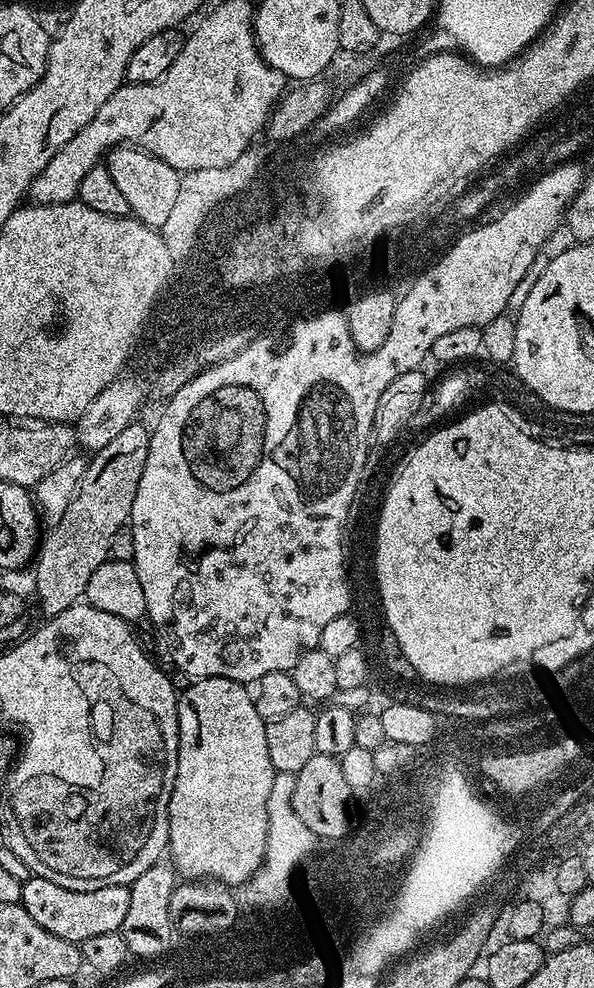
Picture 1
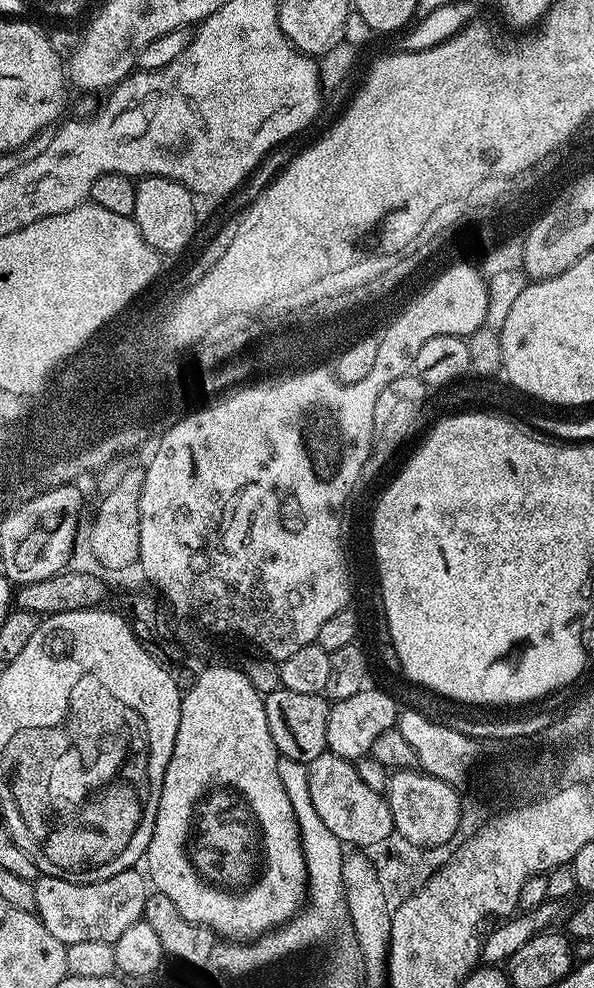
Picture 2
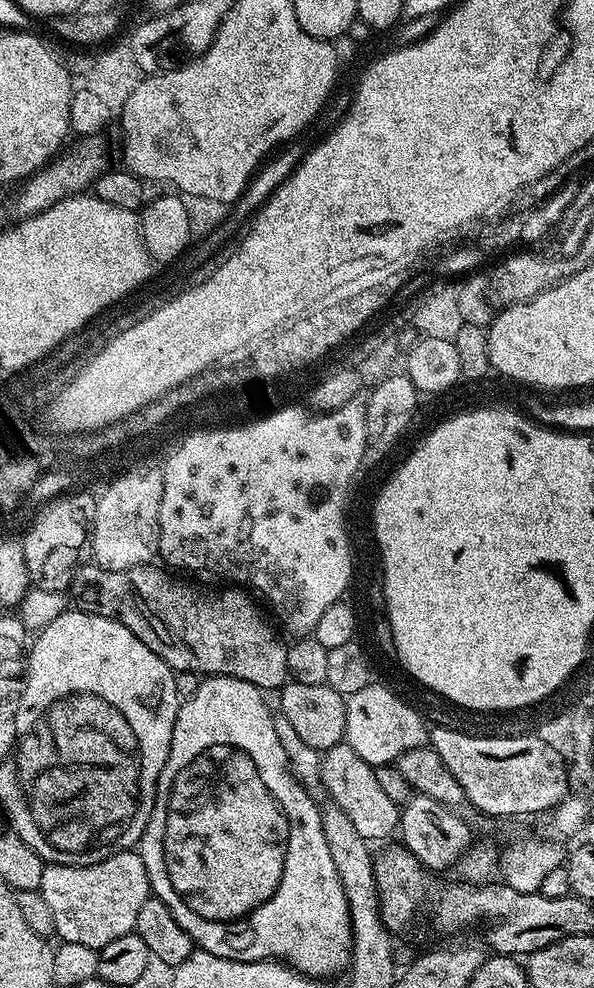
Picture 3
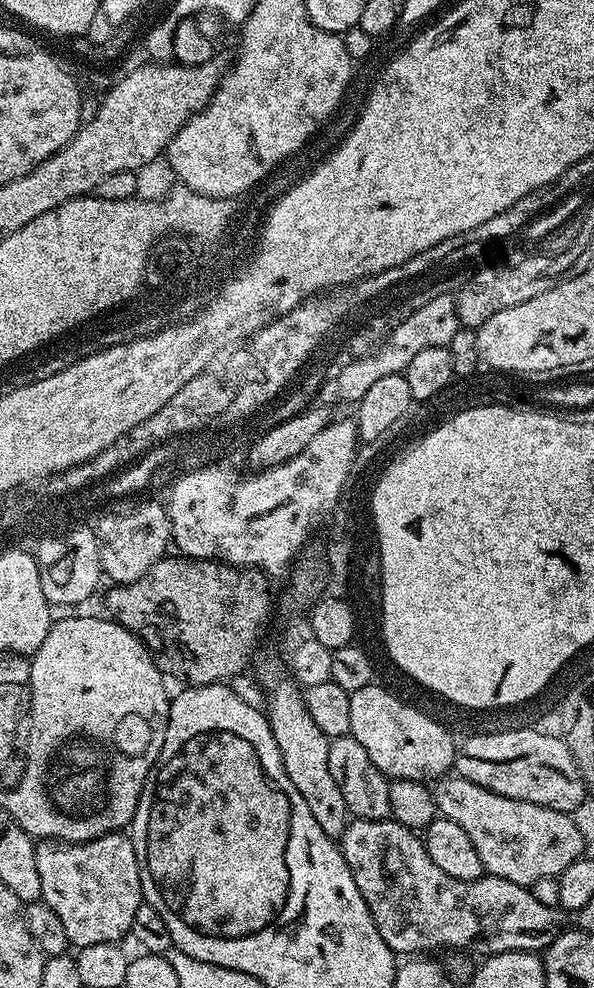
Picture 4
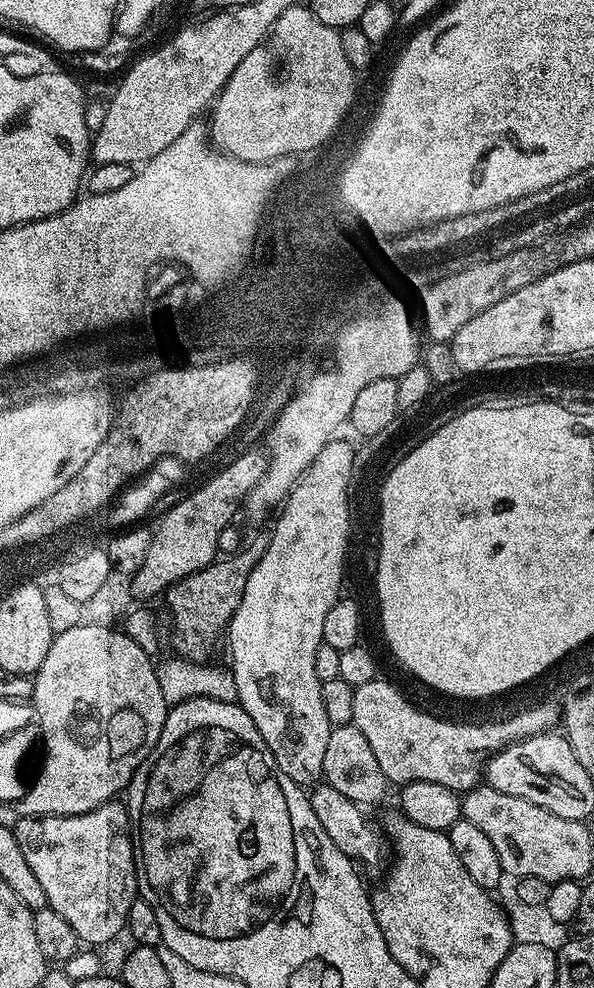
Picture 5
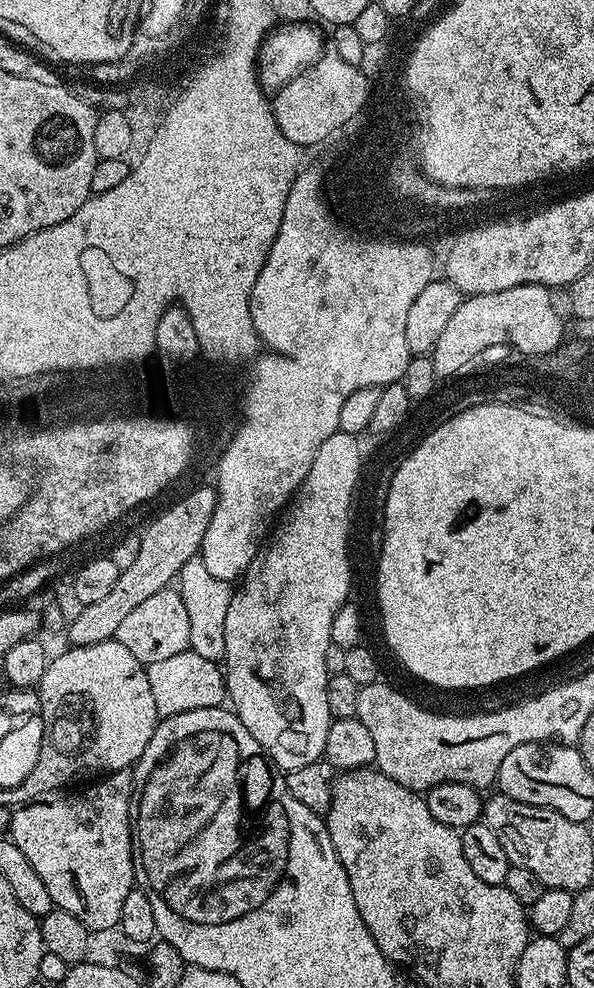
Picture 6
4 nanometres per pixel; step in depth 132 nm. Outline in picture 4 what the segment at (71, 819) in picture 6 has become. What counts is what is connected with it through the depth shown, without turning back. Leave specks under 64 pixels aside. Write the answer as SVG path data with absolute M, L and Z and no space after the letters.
M123 831L111 832L93 840L87 840L81 844L65 843L63 846L59 840L40 838L36 840L36 857L38 858L38 875L42 877L42 894L40 895L40 900L46 906L50 906L50 910L54 910L54 914L58 914L58 919L62 921L62 927L66 929L66 938L73 949L79 950L86 946L98 946L99 944L114 944L123 941L123 936L127 937L131 933L134 913L138 911L138 906L142 902L144 894L142 882L140 881L140 871L138 870L138 858L132 845L131 835L125 834Z

